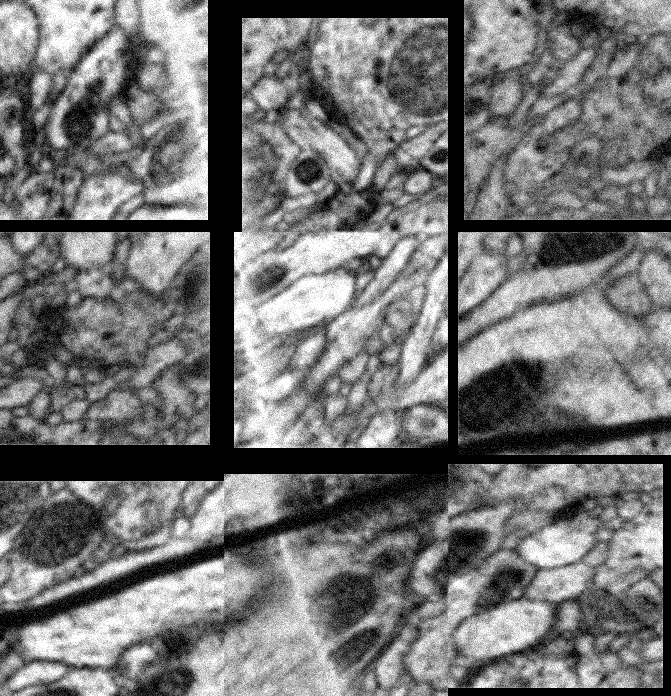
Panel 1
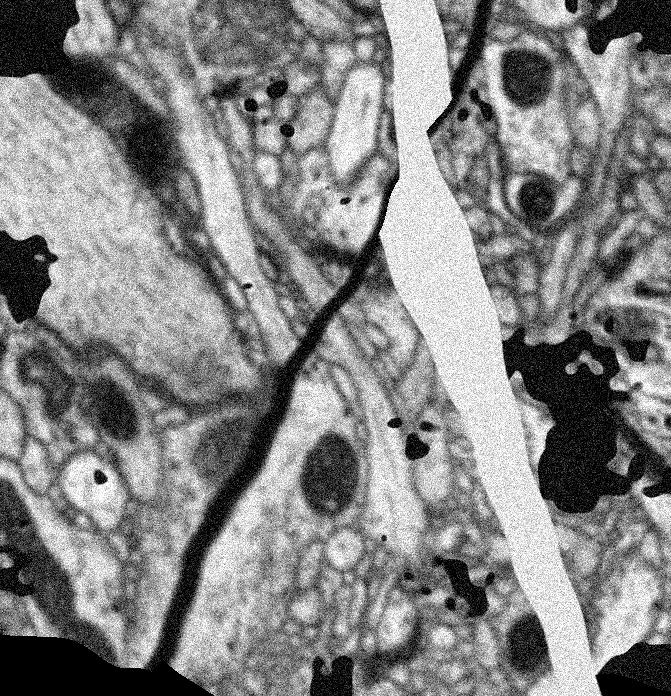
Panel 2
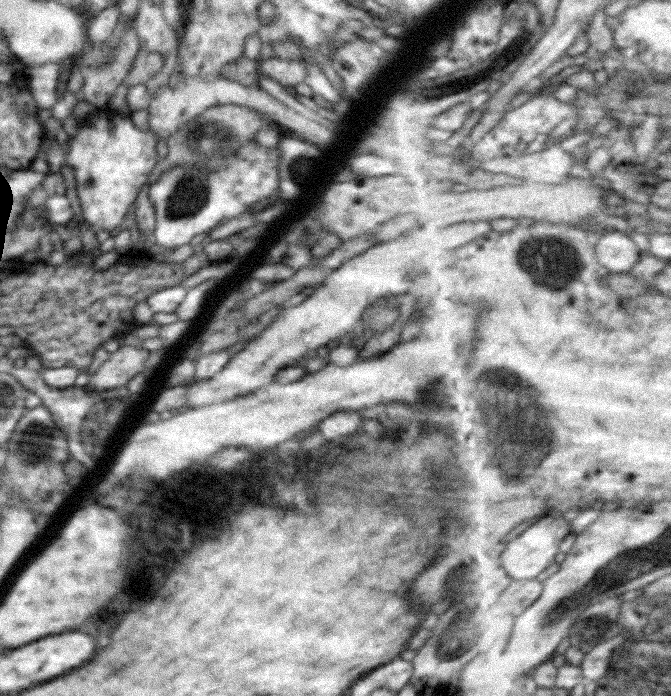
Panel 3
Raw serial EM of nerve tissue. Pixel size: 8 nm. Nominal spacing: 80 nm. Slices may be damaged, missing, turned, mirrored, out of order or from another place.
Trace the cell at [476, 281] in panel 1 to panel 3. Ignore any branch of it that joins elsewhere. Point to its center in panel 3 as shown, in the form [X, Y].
[459, 235]

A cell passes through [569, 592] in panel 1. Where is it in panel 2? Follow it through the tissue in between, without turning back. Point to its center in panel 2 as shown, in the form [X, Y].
[36, 471]

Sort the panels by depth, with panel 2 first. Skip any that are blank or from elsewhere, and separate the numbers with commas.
2, 3, 1

